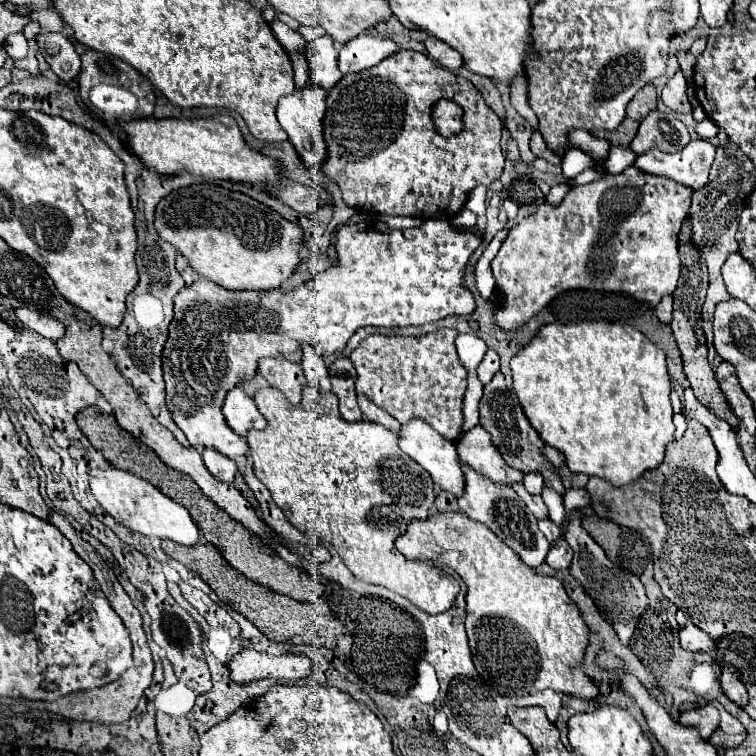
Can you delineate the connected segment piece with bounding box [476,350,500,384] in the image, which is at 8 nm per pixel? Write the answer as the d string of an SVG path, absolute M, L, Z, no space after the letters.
M488 350L488 352L484 354L484 358L482 358L482 362L478 364L478 370L476 370L480 382L482 382L482 384L488 384L488 382L492 380L494 372L498 372L498 368L500 368L500 366L494 364L494 352Z

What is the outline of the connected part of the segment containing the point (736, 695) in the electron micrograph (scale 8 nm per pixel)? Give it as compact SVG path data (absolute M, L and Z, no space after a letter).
M722 666L722 688L728 694L730 700L734 700L736 704L744 706L748 702L748 694L744 684L738 678L738 672L732 666Z

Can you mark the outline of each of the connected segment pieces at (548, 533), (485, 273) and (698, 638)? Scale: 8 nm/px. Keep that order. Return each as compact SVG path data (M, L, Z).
M550 518L540 520L538 526L540 526L540 530L544 532L544 536L546 536L546 540L548 540L550 544L554 544L554 542L558 542L558 540L562 538L562 530L560 530L560 526L556 526Z
M504 228L504 230L500 230L500 232L492 238L492 242L486 246L484 254L478 258L478 262L476 262L476 266L474 266L474 282L476 282L476 288L478 288L480 296L482 296L486 302L490 302L492 292L494 292L494 278L492 278L492 272L490 272L490 262L492 262L494 256L498 254L502 242L506 240L508 230L510 230L510 228Z
M686 622L686 626L682 626L678 630L678 638L680 638L680 644L682 644L684 650L690 650L690 652L706 652L714 660L718 658L716 648L714 648L714 640L706 632L702 632L698 626L694 626L692 622Z

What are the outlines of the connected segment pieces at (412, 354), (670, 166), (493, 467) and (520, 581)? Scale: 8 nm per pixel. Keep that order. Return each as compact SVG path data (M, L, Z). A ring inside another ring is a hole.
M440 328L424 336L382 336L382 334L368 336L350 354L350 360L358 372L356 392L364 394L376 406L386 410L400 424L408 424L408 420L420 418L426 424L430 424L436 432L440 432L444 438L452 442L458 440L462 436L462 426L464 426L462 406L466 392L466 370L462 368L456 356L456 346L454 346L456 336L458 332L454 328Z
M692 140L684 150L666 154L660 150L644 152L636 158L634 166L648 174L668 176L694 190L708 184L708 172L716 158L716 146L708 140Z
M478 424L472 430L468 430L462 440L456 442L460 458L470 464L472 470L486 476L494 484L500 486L514 486L516 482L524 480L524 474L510 468L502 456L498 456L498 450L494 444L490 444L490 434Z
M436 512L426 520L412 520L404 534L396 538L396 550L410 560L428 564L444 564L458 572L464 580L466 592L466 634L472 650L474 666L480 678L502 696L526 696L540 690L554 690L582 700L594 700L598 688L582 670L582 656L586 648L588 628L566 594L562 582L552 576L538 576L518 560L506 544L498 540L484 524L470 522L462 512Z

